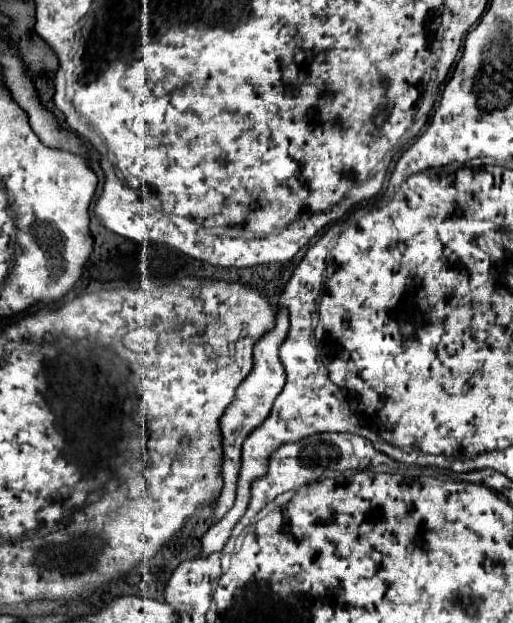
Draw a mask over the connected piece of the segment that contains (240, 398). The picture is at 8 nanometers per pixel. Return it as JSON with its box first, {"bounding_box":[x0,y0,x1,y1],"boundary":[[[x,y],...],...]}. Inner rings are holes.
{"bounding_box":[216,310,288,520],"boundary":[[[280,310],[278,316],[276,316],[276,326],[268,334],[264,334],[262,340],[254,346],[254,370],[252,370],[252,374],[242,382],[242,386],[238,388],[234,404],[222,416],[220,426],[222,426],[222,434],[224,434],[224,464],[222,464],[224,488],[222,488],[218,506],[216,506],[216,520],[220,520],[234,504],[236,482],[238,482],[240,460],[242,460],[242,442],[248,438],[248,434],[252,430],[256,430],[268,418],[274,398],[284,388],[286,374],[284,374],[284,366],[282,366],[282,362],[278,358],[278,348],[284,342],[286,334],[288,334],[288,314],[286,314],[286,310]]]}

